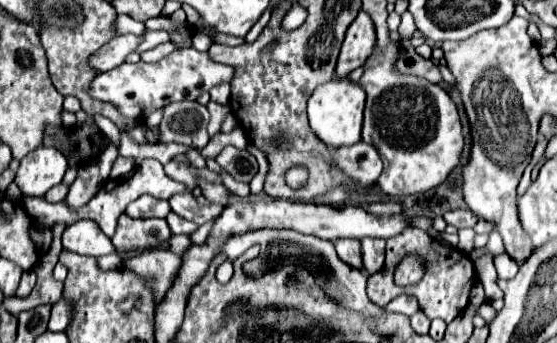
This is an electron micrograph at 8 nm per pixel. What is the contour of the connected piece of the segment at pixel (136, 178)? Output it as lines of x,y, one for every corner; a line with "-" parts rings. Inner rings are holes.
145,159
145,161
141,161
141,165
135,167
133,173
129,173
125,179
121,179
119,185
115,185
113,189
107,189
107,185
101,187
101,189
93,195
93,199
91,199
85,207
81,207
77,213
81,213
81,217
87,217
87,219
97,221
97,225
101,227
101,231
111,237
111,235
115,233
115,227
117,227
117,217
125,211
125,207
127,207
131,201
135,201
135,199
141,197
143,193
149,193
149,195
153,195
153,197
157,197
157,199
169,199
169,197
173,197
173,195
177,195
177,193
183,193
183,191
185,191
185,185
173,181
171,177
167,177
163,165
160,162
153,159

